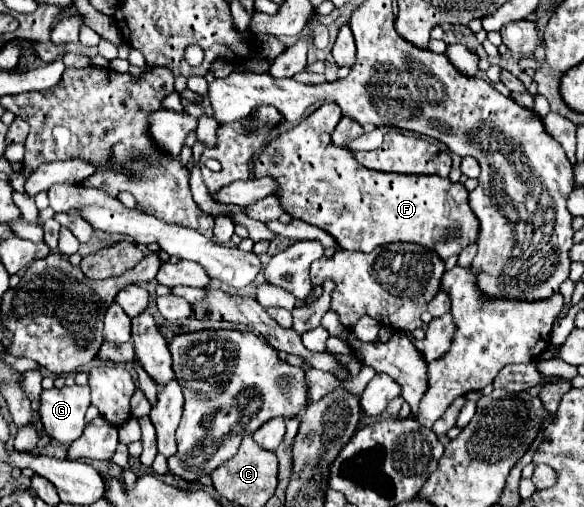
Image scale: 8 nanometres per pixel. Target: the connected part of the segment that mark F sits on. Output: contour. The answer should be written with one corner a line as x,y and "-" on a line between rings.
333,102
321,104
313,114
303,118
293,128
285,130
281,136
273,138
261,148
253,158
253,176
271,176
277,182
277,198
283,210
293,218
329,232
337,246
343,250
369,252
387,242
415,242
435,250
443,260
459,254
465,246
473,244
479,234
479,222
469,210
469,192
463,184
453,184
449,178
437,176
403,176
368,169
357,162
353,153
336,146
331,138
337,122
341,120
341,110

